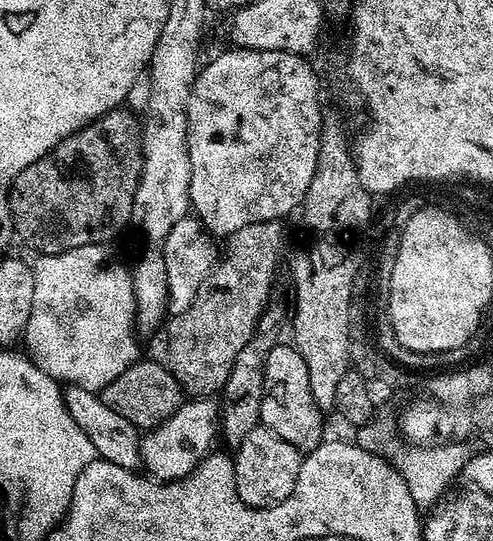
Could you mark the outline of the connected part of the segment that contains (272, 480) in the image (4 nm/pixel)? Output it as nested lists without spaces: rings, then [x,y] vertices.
[[[262,426],[249,430],[245,442],[234,449],[235,485],[241,502],[250,508],[272,508],[274,504],[285,502],[297,486],[299,471],[303,465],[303,456],[285,438],[277,438],[273,430]]]

